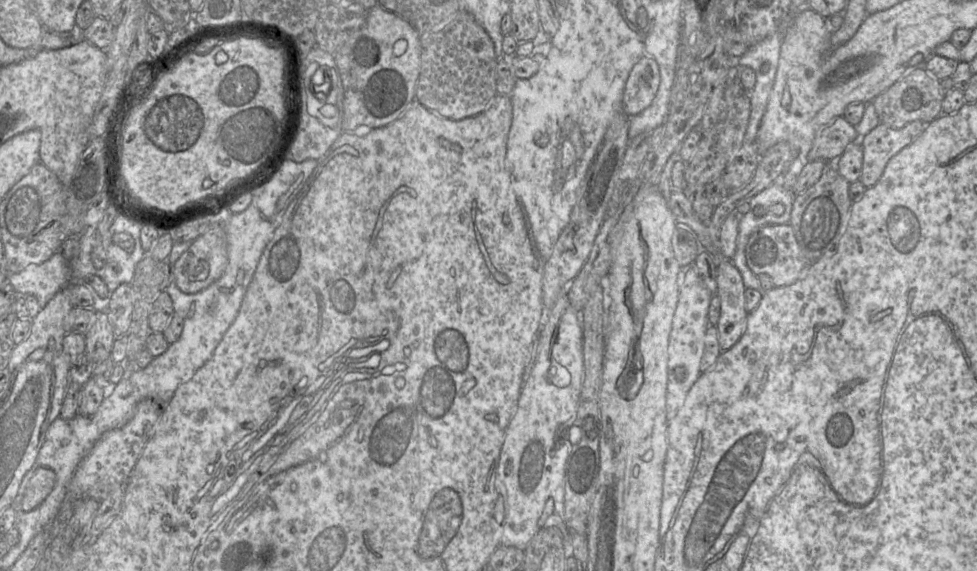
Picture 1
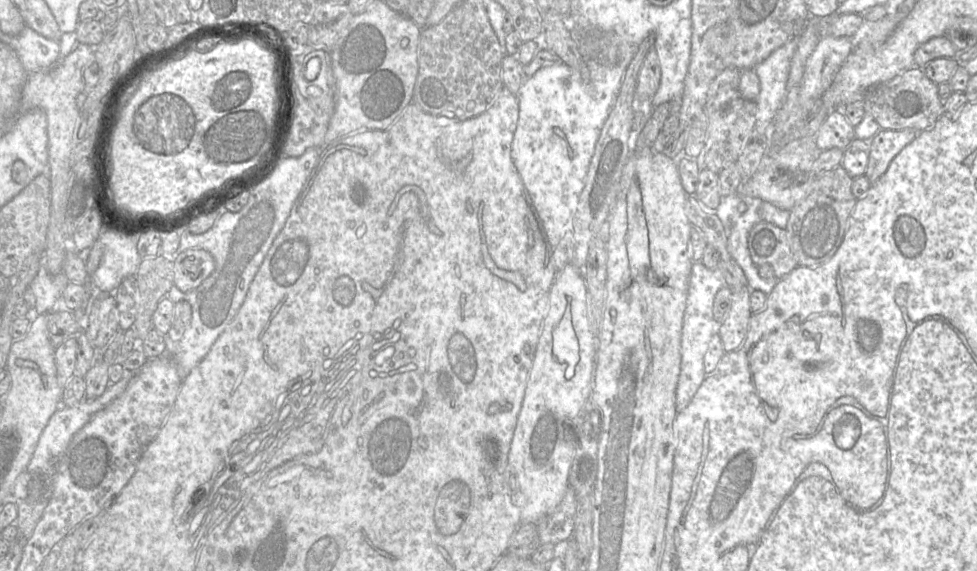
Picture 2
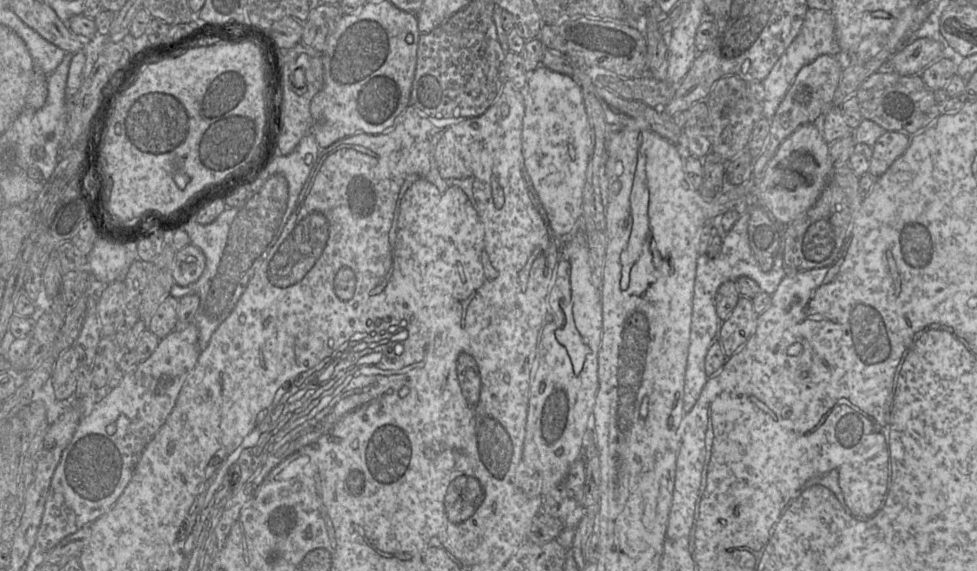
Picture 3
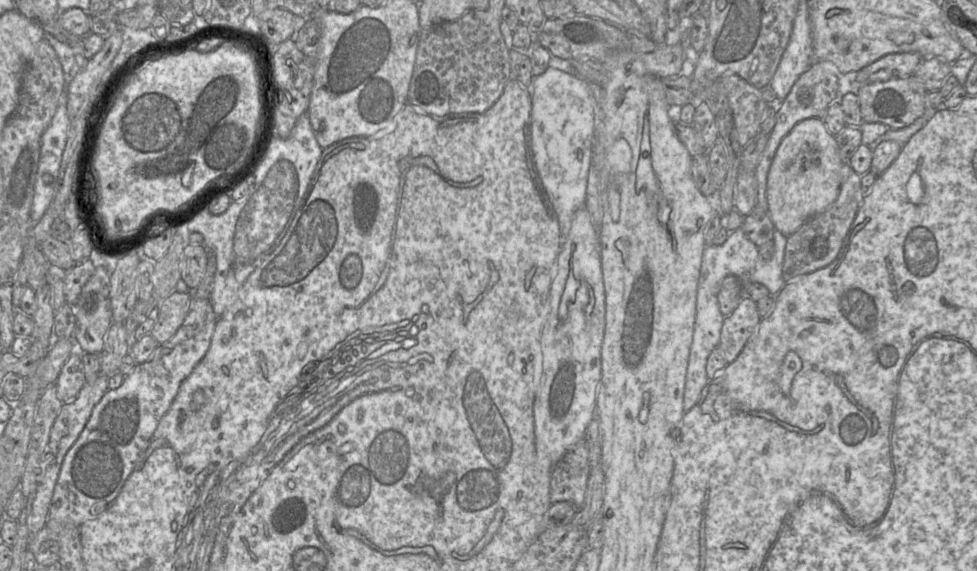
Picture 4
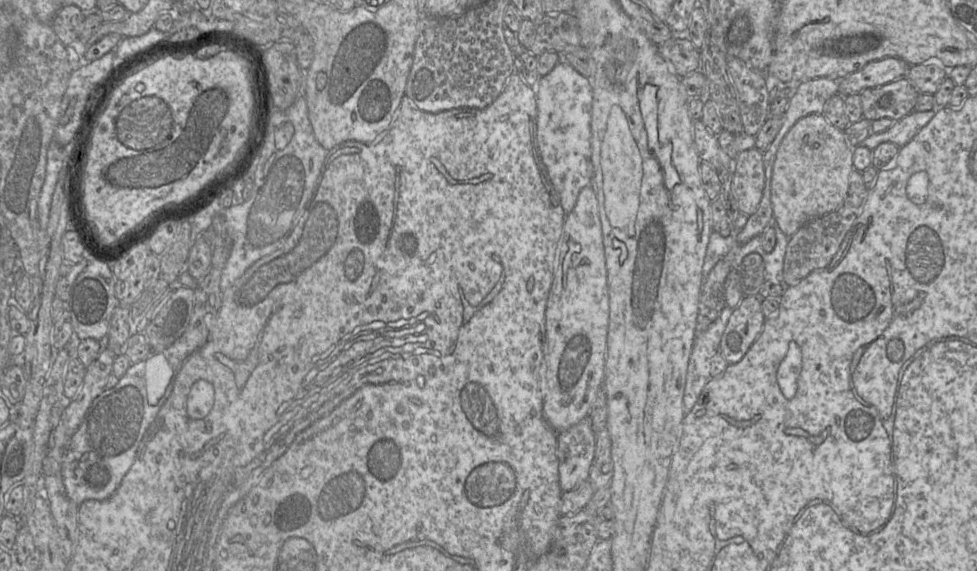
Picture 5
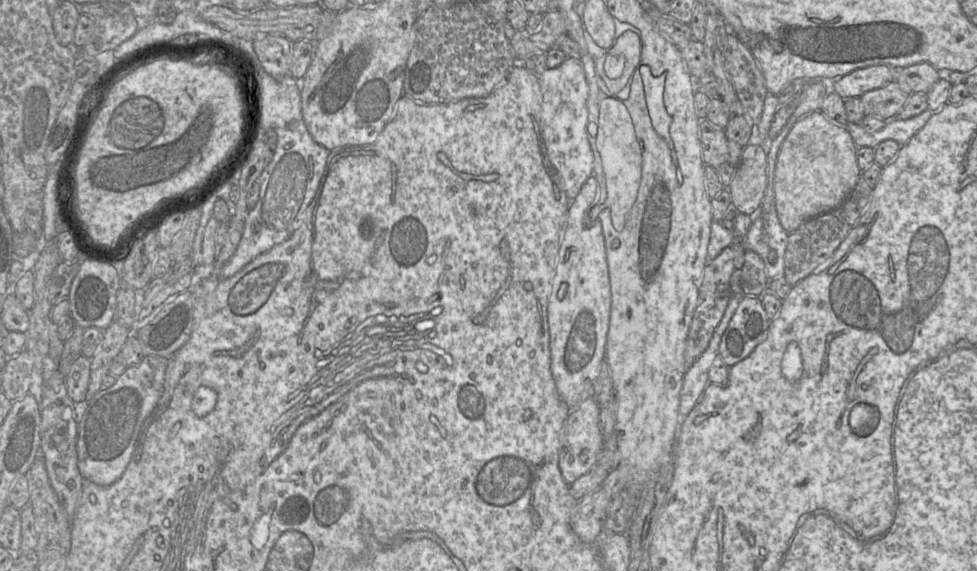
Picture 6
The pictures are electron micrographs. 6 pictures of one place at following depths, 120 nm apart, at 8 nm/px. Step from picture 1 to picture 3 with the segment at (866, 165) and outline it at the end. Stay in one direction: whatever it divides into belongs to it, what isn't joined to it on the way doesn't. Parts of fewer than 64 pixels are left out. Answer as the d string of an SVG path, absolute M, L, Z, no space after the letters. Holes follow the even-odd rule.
M885 131L872 147L868 173L878 178L907 149L911 136L899 131Z

